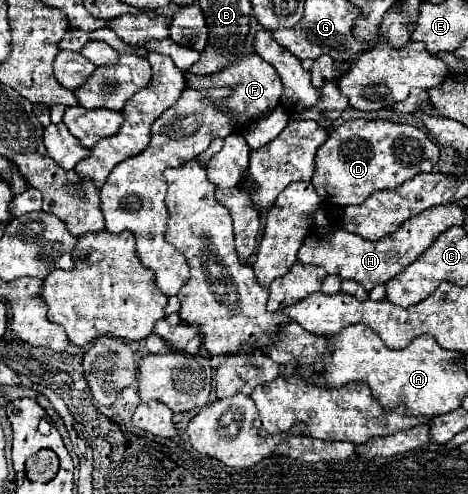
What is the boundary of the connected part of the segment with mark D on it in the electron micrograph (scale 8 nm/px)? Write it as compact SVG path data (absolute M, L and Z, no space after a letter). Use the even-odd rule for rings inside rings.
M346 121L330 131L326 143L316 153L316 171L312 185L322 203L346 207L364 203L372 193L396 189L418 173L432 171L438 163L438 145L420 129L392 121Z

